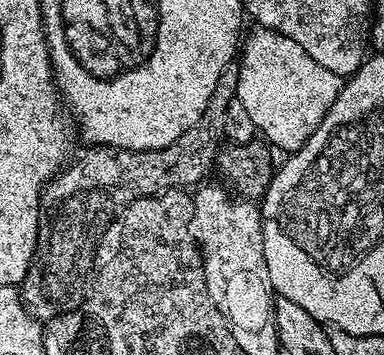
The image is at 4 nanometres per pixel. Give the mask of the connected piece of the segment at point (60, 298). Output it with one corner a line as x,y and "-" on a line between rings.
226,73
214,85
214,93
198,121
178,141
166,145
162,149
149,151
122,151
115,147
97,146
71,165
65,166
55,177
44,184
40,193
40,208
38,209
38,231
36,232
36,248
30,261
30,269
26,277
18,285
20,299
25,309
39,321
57,319
68,311
73,311
88,295
89,283
94,269
88,266
88,251
80,251
80,247
92,247
96,244
96,235
100,235
100,227
105,221
115,219
125,207
130,206
135,199
150,199
173,189
192,189
205,178
208,170
213,170
218,159
218,152
225,142
226,105
236,97
236,76

